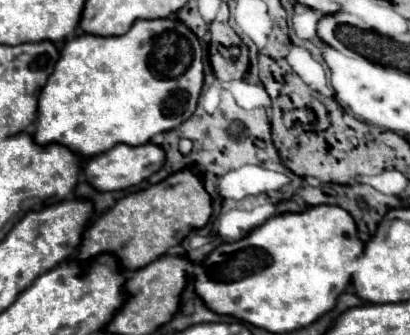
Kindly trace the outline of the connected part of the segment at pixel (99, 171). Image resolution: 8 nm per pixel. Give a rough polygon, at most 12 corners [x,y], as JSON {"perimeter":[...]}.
{"perimeter":[[154,142],[116,144],[88,158],[86,180],[106,192],[140,184],[166,164]]}

